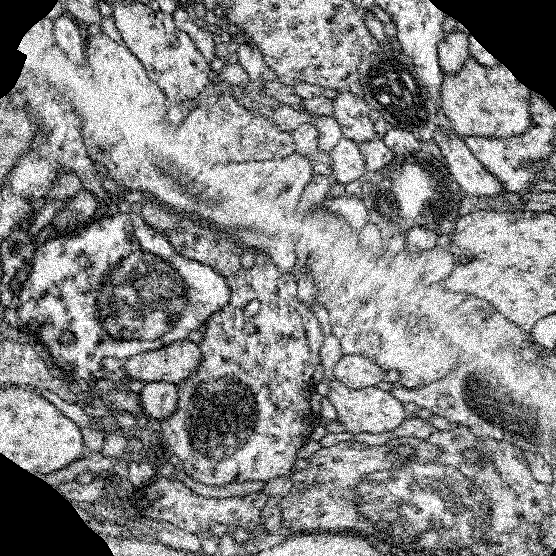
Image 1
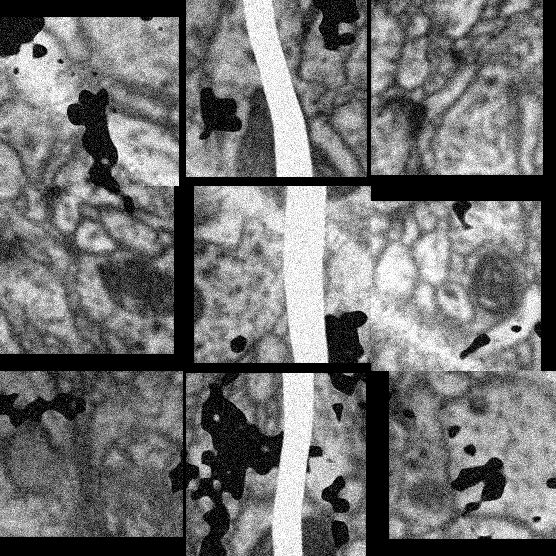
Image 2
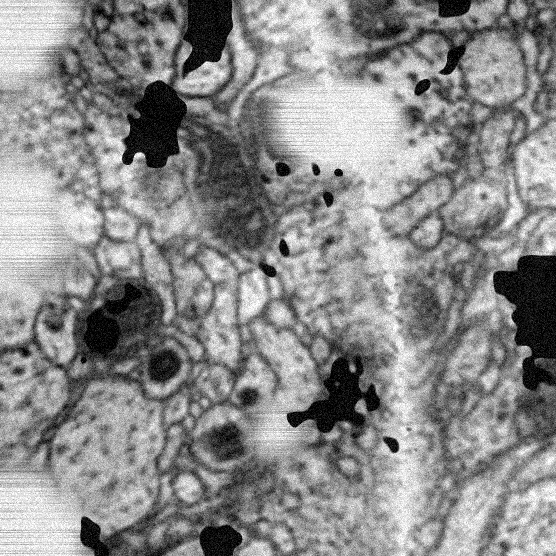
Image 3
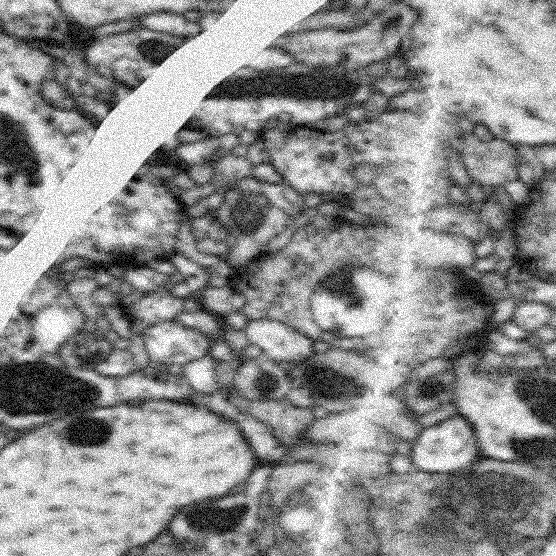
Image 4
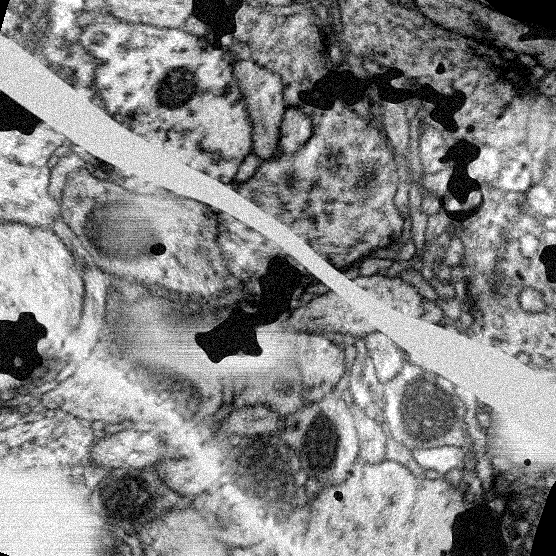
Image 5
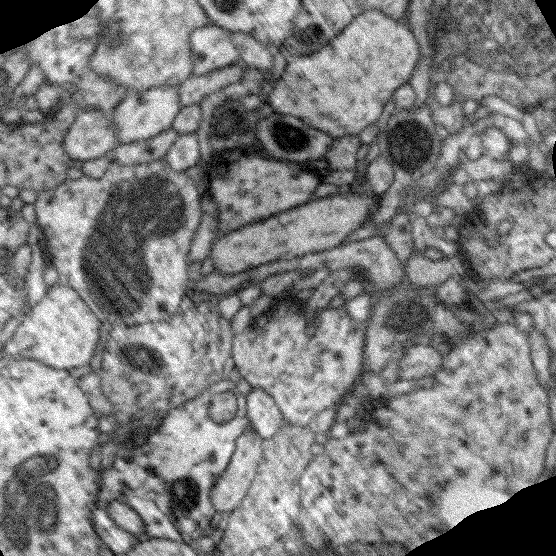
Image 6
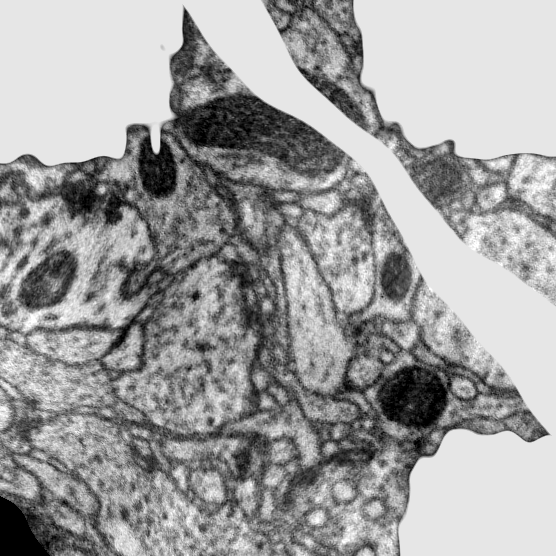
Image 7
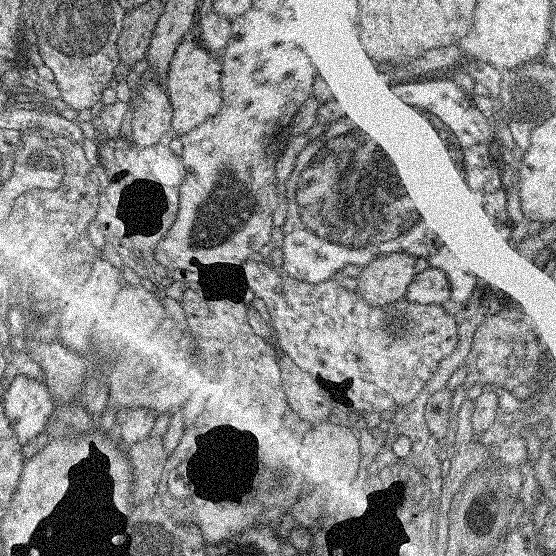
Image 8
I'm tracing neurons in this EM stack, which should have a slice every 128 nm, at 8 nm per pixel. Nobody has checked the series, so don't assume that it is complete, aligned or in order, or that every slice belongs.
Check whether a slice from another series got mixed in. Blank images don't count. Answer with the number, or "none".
4

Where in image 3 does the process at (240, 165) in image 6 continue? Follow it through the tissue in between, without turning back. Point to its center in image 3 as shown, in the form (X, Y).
(217, 331)

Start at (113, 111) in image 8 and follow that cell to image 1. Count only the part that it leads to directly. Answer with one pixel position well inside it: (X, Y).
(203, 39)

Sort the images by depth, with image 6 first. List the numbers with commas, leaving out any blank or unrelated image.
6, 7, 5, 3, 1, 2, 8

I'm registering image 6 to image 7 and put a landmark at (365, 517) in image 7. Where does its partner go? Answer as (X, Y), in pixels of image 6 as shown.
(521, 237)

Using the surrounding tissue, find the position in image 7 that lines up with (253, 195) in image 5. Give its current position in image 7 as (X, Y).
(169, 305)

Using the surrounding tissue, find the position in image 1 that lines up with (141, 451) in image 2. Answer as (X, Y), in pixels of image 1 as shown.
(362, 486)

